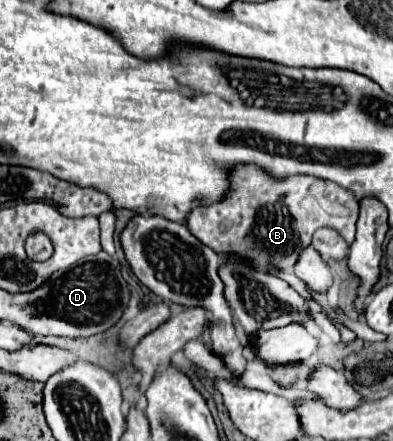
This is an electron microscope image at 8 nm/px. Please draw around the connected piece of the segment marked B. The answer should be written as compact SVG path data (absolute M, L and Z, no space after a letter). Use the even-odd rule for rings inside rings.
M238 167L238 171L234 171L234 191L230 191L230 199L222 199L222 203L212 203L210 207L196 207L194 213L190 213L188 229L218 255L236 253L248 257L258 269L268 271L272 263L290 271L300 251L310 245L310 239L312 247L326 259L344 259L348 255L348 243L354 241L356 221L358 201L352 191L338 187L338 183L314 179L310 175L280 181L270 179L270 175L258 171L258 167ZM322 227L334 227L342 237L334 229Z

